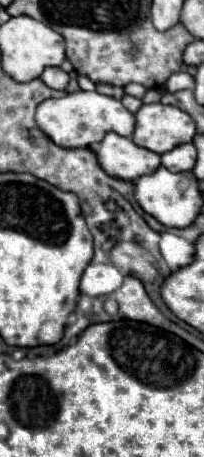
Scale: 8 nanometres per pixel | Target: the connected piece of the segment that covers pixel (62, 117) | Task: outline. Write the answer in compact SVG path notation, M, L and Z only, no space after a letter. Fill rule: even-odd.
M82 89L66 93L64 97L42 101L36 109L36 123L56 145L66 149L90 147L94 143L100 143L100 139L108 131L114 131L124 137L130 137L134 131L134 115L118 99Z

